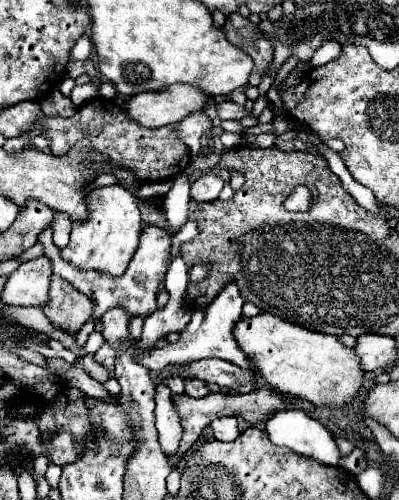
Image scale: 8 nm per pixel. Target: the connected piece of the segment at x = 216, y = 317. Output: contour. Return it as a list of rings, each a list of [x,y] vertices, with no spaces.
[[[229,283],[217,297],[215,301],[205,307],[205,309],[197,309],[193,311],[193,317],[189,321],[189,325],[185,327],[185,331],[181,333],[177,343],[163,343],[163,345],[155,345],[147,351],[143,351],[139,357],[135,357],[135,361],[139,361],[139,365],[151,369],[151,371],[161,371],[167,365],[185,365],[185,363],[193,363],[199,359],[211,359],[211,357],[219,357],[225,361],[231,361],[235,365],[239,365],[241,369],[253,371],[249,361],[245,359],[245,355],[241,353],[235,337],[233,337],[233,327],[235,323],[241,319],[241,307],[243,307],[243,297],[239,295],[239,289],[235,283]]]

